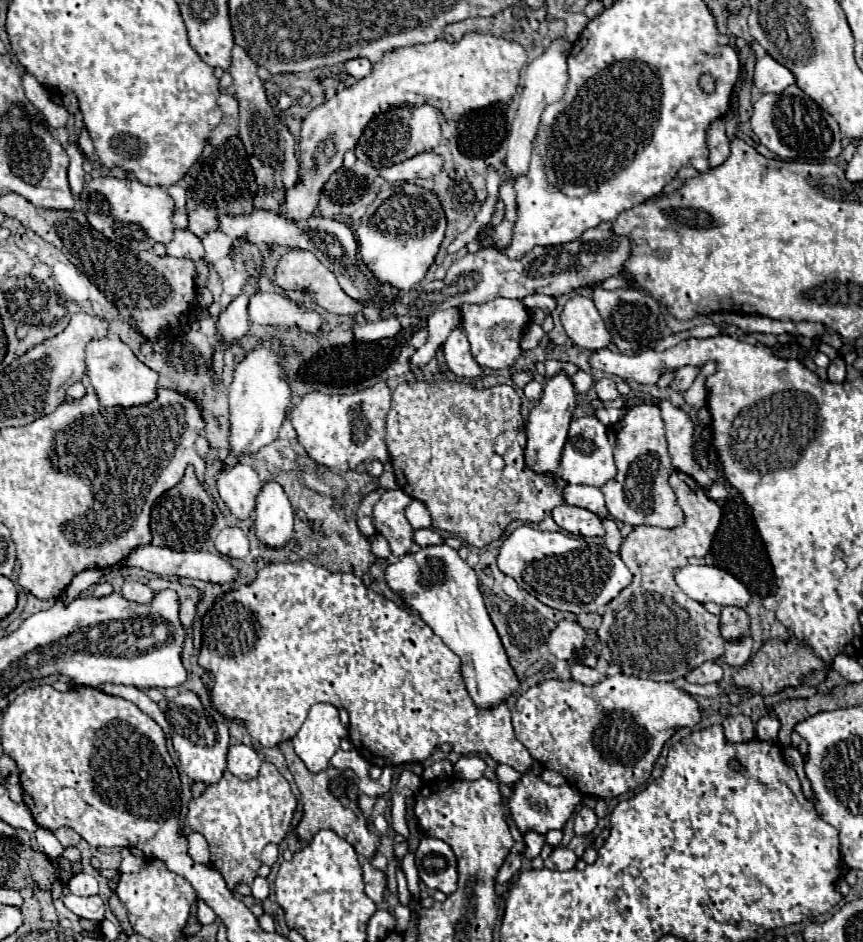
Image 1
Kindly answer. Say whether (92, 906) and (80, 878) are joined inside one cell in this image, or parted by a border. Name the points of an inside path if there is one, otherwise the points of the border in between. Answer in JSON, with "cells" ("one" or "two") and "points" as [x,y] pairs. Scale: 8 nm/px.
{"cells":"two","points":[[70,893],[81,897],[99,895]]}

